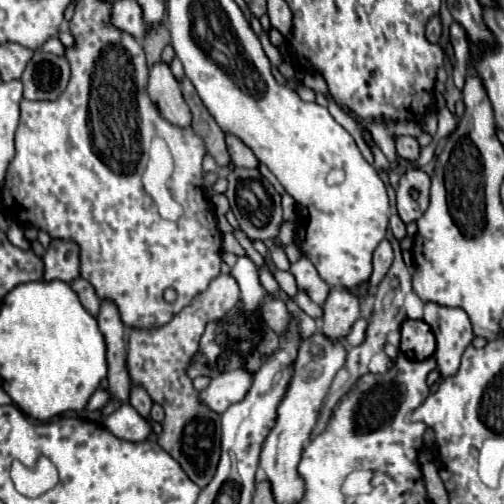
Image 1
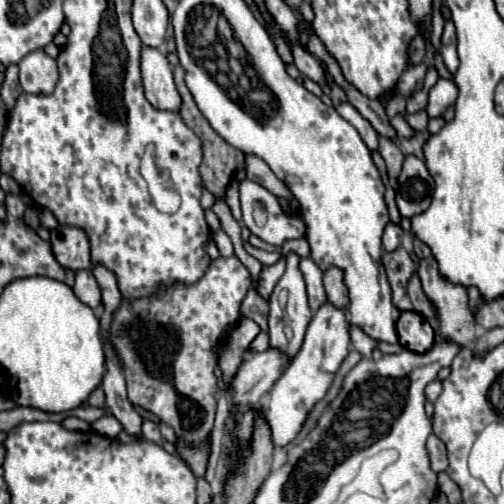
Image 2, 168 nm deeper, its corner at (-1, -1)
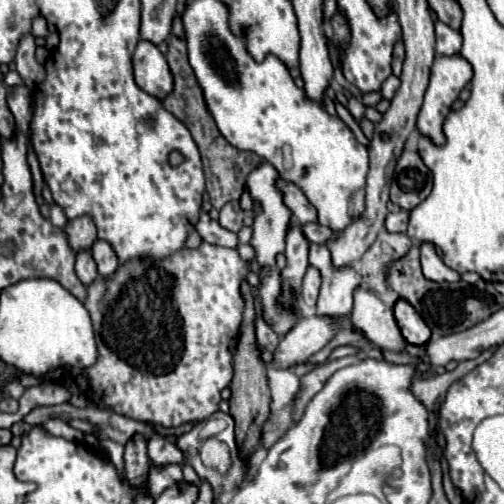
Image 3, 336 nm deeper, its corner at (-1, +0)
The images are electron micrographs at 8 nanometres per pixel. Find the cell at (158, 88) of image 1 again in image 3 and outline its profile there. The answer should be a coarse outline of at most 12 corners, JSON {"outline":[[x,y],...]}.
{"outline":[[150,41],[132,57],[136,85],[156,99],[174,89],[166,57]]}

